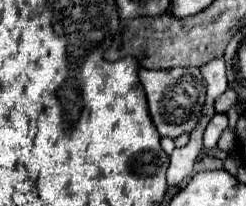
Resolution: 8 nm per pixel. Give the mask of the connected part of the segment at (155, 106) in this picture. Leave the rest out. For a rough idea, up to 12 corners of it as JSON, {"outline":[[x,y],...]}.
{"outline":[[197,67],[139,69],[161,137],[191,133],[207,85]]}

